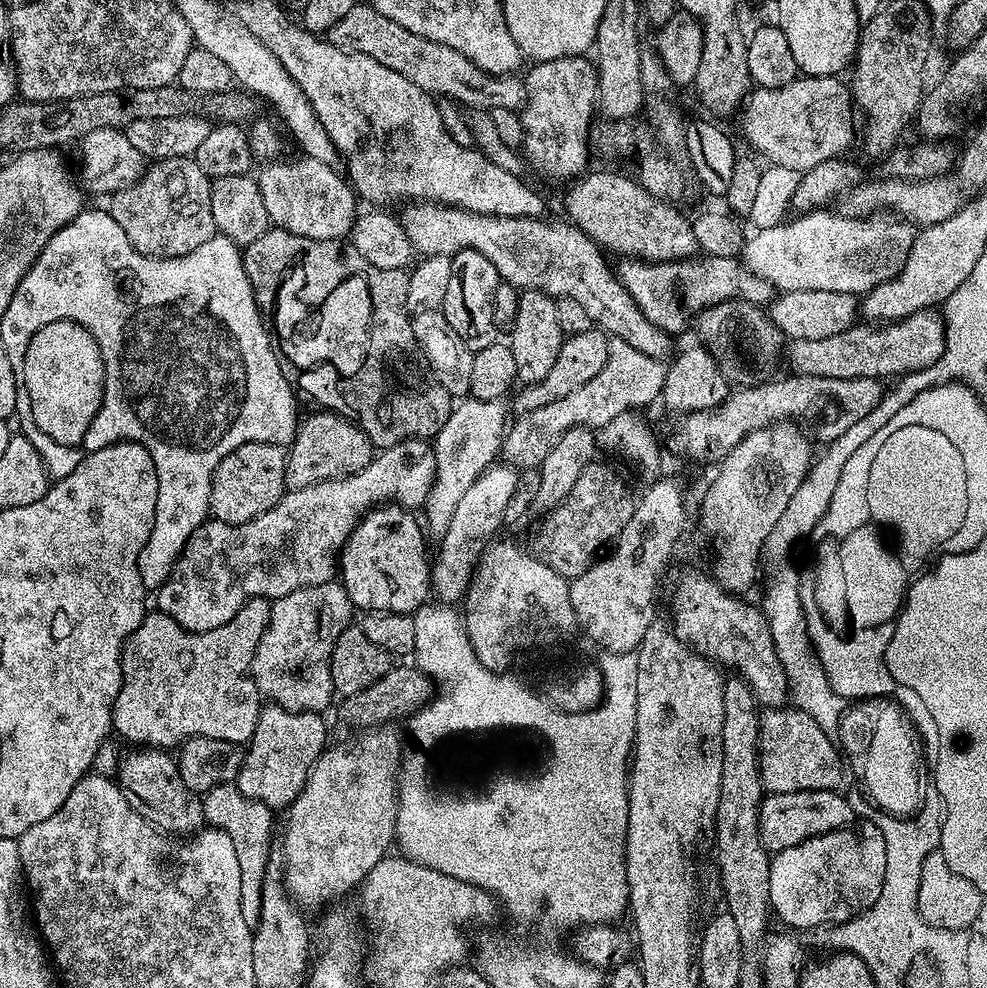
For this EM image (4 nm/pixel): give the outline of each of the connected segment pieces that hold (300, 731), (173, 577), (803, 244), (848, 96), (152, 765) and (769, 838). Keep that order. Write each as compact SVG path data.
M265 703L260 709L258 726L243 753L240 772L234 781L236 789L246 794L246 798L254 798L273 810L291 806L302 786L306 786L314 762L318 762L329 743L324 718L318 712L292 712L280 704Z
M427 439L403 440L377 451L372 461L353 476L315 482L304 488L285 491L277 503L257 518L242 524L228 524L211 518L194 530L167 582L156 590L157 609L174 618L189 632L217 629L234 618L247 600L263 596L276 599L306 586L331 583L338 574L344 544L365 512L395 502L399 507L416 510L423 505L432 480L436 477L436 454Z
M817 210L797 215L797 220L781 222L772 229L753 231L744 241L742 262L751 272L766 278L780 292L794 290L834 290L842 294L863 294L874 286L893 280L910 254L913 225L888 214L869 214L863 218Z
M801 75L791 80L781 88L753 87L744 97L742 107L739 109L740 128L748 139L748 144L753 148L753 153L759 154L769 165L778 165L798 171L801 174L808 172L818 162L834 160L845 155L844 152L852 144L852 139L857 139L858 124L852 117L854 101L849 85L843 84L840 76L806 76Z
M136 746L132 749L133 752L128 752L125 756L123 753L118 764L118 783L126 802L130 802L132 809L142 818L146 818L146 822L150 822L155 828L173 838L187 838L205 827L204 801L194 790L190 790L190 786L186 786L186 782L182 782L177 761L173 757L171 760L168 757L171 755L165 749L155 746Z
M810 790L809 792L774 792L768 795L765 795L764 799L760 804L760 840L764 843L765 848L768 849L769 853L775 854L786 850L790 846L798 846L802 842L807 840L815 840L817 838L827 837L829 834L839 833L841 830L847 829L848 824L854 817L854 804L851 799L847 800L847 795L841 794L839 792L831 792L830 790Z

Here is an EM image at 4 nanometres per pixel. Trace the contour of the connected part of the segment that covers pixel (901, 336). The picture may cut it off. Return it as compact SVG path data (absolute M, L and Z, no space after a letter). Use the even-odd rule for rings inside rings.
M923 308L906 318L883 326L853 326L842 334L830 334L830 338L814 338L813 340L793 340L786 348L786 364L793 373L801 376L817 376L818 378L899 378L909 372L917 372L934 362L938 362L944 353L944 318L936 308Z

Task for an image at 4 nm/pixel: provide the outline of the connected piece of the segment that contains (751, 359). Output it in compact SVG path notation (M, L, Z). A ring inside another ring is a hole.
M723 300L720 304L709 304L707 308L703 308L700 311L700 315L695 317L694 320L694 329L696 328L696 332L698 335L701 336L703 347L707 348L709 352L712 353L712 357L718 361L720 364L721 372L727 374L729 377L737 376L740 379L739 383L744 386L751 386L757 383L758 378L763 377L765 374L763 372L768 372L772 368L772 364L776 364L779 362L781 363L782 360L782 353L785 351L786 348L786 337L783 332L781 332L780 328L776 323L772 321L771 315L761 305L758 304L751 304L750 302L746 302L745 300Z

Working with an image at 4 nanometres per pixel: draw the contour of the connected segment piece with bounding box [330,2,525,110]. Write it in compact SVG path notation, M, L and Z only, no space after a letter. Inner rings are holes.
M353 3L351 10L341 18L330 30L331 43L343 48L346 52L357 52L374 58L374 62L382 62L382 66L390 66L402 78L414 82L422 90L426 90L433 98L455 100L457 105L469 108L515 108L524 107L524 81L519 75L495 76L470 62L466 54L458 54L458 50L450 50L450 46L442 46L442 42L430 42L430 38L422 38L422 34L414 34L406 30L406 26L398 26L386 14L378 14L371 3Z

